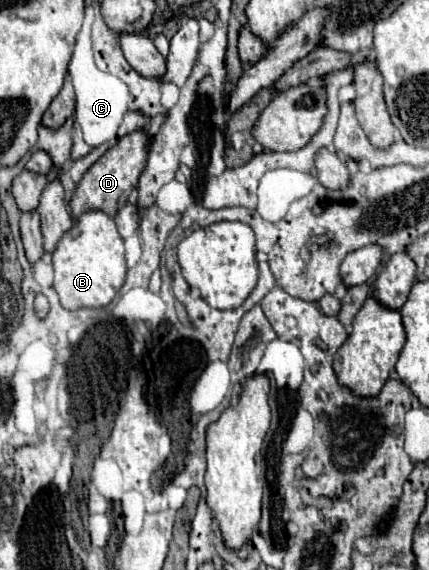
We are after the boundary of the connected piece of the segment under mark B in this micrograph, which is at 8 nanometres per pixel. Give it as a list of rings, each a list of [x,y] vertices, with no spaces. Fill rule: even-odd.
[[[98,210],[82,214],[74,222],[72,230],[62,236],[58,248],[52,254],[54,290],[60,296],[60,304],[66,310],[108,306],[126,282],[128,266],[124,254],[124,240],[110,216]]]

